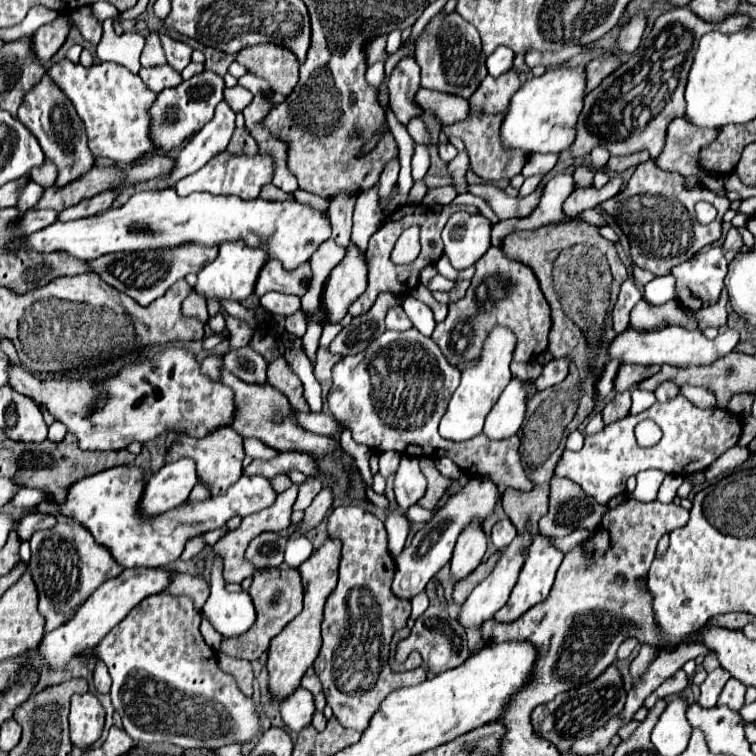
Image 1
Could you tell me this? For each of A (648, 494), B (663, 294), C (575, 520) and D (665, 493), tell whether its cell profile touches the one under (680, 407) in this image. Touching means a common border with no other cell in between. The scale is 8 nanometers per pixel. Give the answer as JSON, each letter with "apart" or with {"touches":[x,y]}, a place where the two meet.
{"A":{"touches":[653,468]},"B":"apart","C":{"touches":[581,489]},"D":{"touches":[675,474]}}

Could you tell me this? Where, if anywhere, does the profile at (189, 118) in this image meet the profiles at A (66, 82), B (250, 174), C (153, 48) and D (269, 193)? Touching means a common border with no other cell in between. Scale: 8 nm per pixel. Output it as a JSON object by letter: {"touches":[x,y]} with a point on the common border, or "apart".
{"A":{"touches":[150,122]},"B":"apart","C":"apart","D":"apart"}

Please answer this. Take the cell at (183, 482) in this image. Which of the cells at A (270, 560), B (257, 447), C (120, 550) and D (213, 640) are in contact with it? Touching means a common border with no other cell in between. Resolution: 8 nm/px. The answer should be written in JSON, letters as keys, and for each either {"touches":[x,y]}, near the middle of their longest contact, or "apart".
{"A":"apart","B":"apart","C":{"touches":[158,513]},"D":"apart"}

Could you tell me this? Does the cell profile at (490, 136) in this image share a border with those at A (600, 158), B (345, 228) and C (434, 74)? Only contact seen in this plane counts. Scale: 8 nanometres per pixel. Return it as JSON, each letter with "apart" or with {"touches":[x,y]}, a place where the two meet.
{"A":"apart","B":"apart","C":"apart"}

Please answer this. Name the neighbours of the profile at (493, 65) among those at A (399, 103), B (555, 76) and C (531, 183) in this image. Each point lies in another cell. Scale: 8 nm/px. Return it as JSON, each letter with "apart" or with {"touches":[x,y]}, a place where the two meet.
{"A":"apart","B":"apart","C":"apart"}

